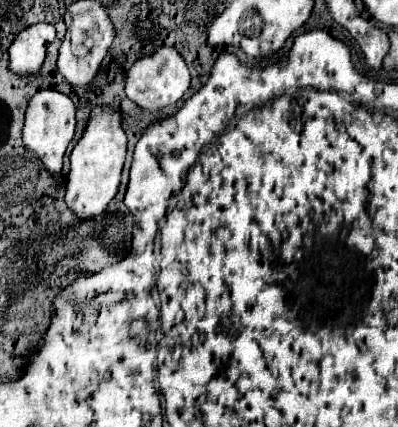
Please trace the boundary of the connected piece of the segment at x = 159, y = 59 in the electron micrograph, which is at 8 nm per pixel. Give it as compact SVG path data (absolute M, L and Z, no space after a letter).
M160 46L154 54L144 56L134 62L126 76L126 94L142 110L162 110L174 106L190 86L190 70L182 54L172 46Z

